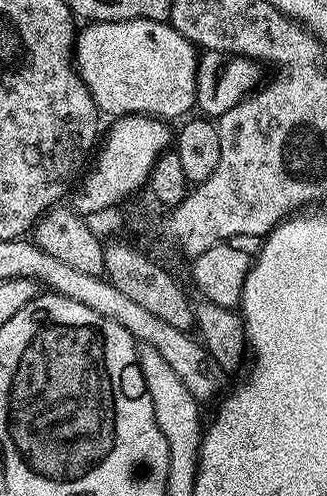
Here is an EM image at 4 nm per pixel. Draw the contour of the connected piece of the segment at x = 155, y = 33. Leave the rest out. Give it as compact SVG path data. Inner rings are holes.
M134 18L84 26L87 27L82 27L75 39L73 61L79 79L87 85L104 115L117 119L125 114L150 114L153 118L172 120L182 119L196 109L197 47L174 30L170 21Z

